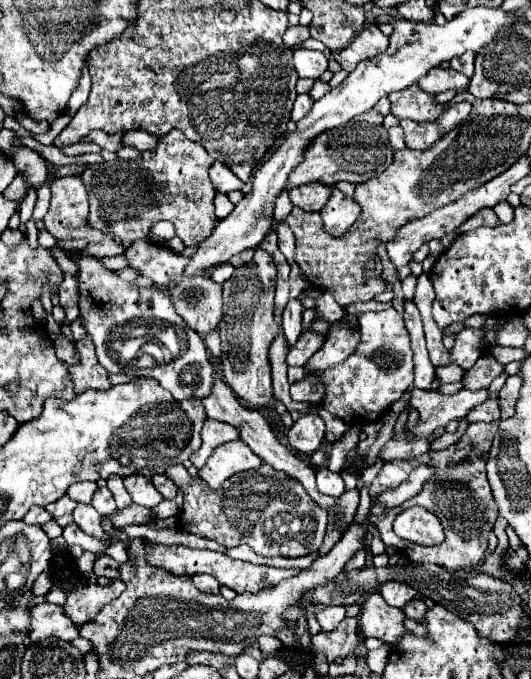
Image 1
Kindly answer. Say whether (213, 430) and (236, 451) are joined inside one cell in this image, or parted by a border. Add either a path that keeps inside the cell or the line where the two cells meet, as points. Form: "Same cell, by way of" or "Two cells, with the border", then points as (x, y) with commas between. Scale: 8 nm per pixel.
Two cells, with the border (199, 470), (206, 464), (208, 457), (210, 457), (212, 451), (218, 445), (241, 439)

